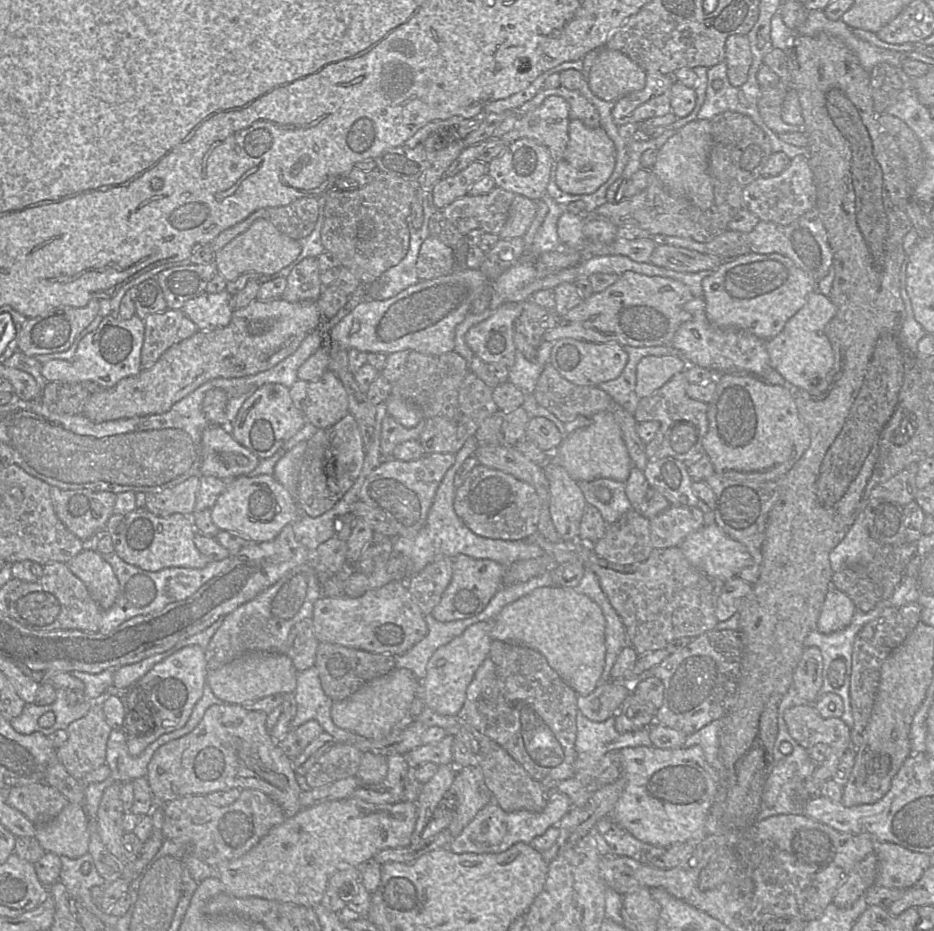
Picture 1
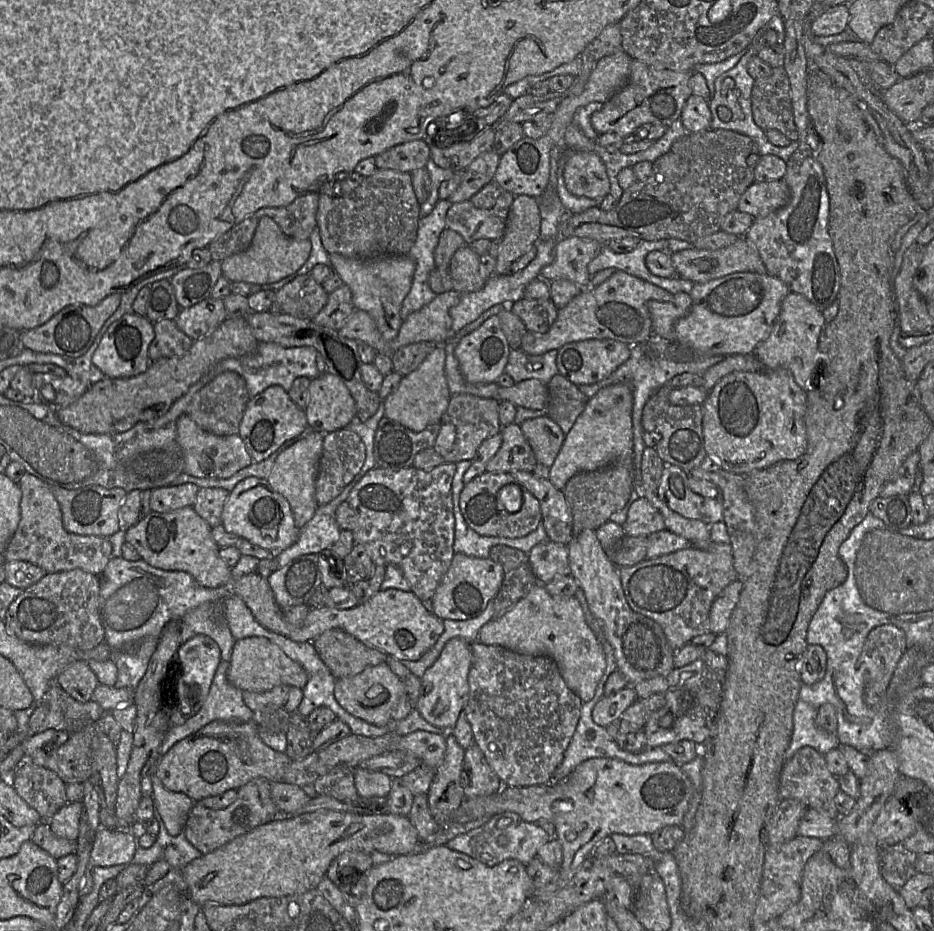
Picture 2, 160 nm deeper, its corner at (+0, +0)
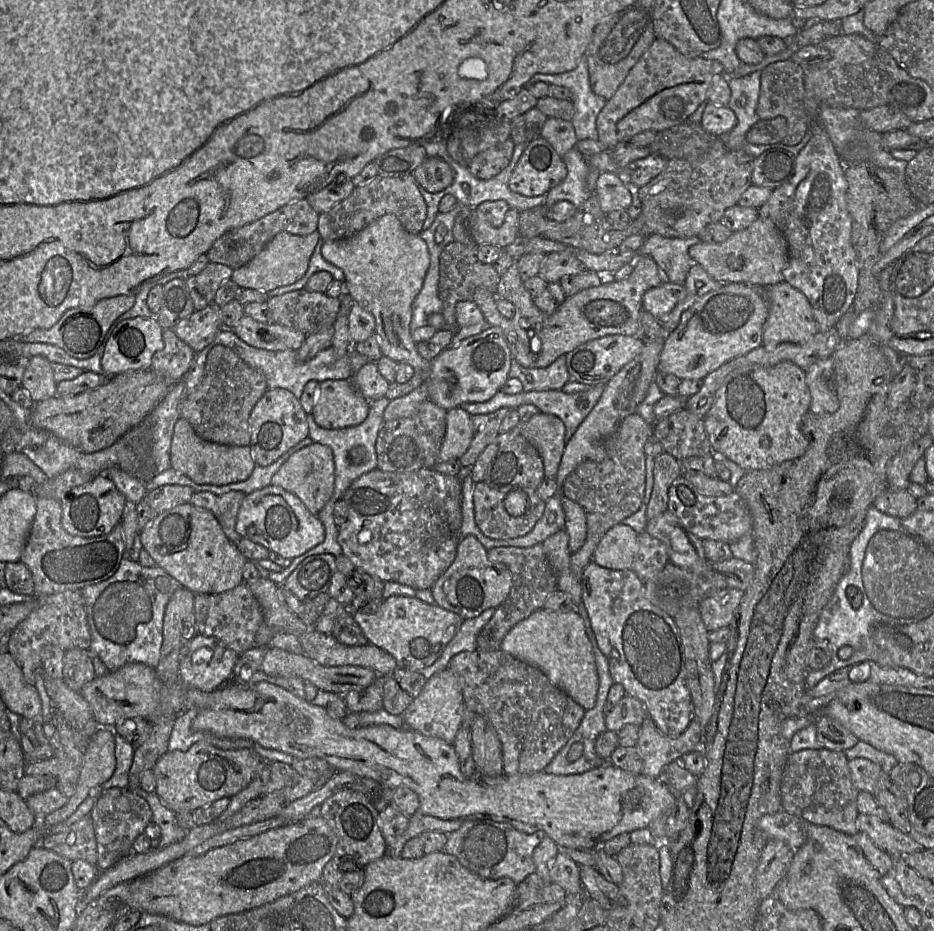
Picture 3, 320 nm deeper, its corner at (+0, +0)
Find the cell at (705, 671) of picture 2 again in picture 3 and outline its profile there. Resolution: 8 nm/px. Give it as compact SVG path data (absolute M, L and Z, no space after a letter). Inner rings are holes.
M651 717L642 722L635 747L642 758L642 774L652 778L662 777L665 767L672 761L696 749L702 750L704 731L696 717L692 717L688 728L678 737L669 738L661 734Z

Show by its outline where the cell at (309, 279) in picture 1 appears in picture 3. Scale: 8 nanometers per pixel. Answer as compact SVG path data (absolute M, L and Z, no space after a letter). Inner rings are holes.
M307 288L270 297L267 304L275 323L306 335L333 327L341 307L340 299Z

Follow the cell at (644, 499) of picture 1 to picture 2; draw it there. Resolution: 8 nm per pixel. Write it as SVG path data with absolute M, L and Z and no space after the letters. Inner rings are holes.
M643 489L643 497L661 513L666 529L689 540L694 547L710 547L712 543L709 531L710 526L700 520L688 519L674 512L659 498L657 493Z

